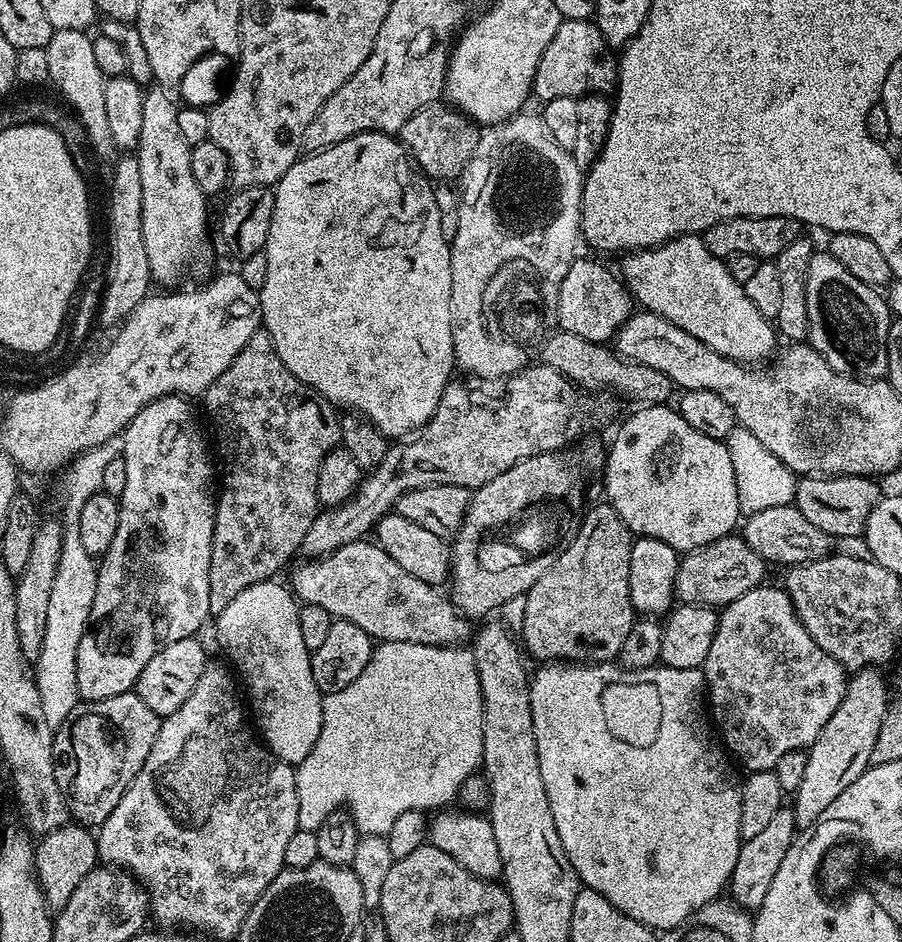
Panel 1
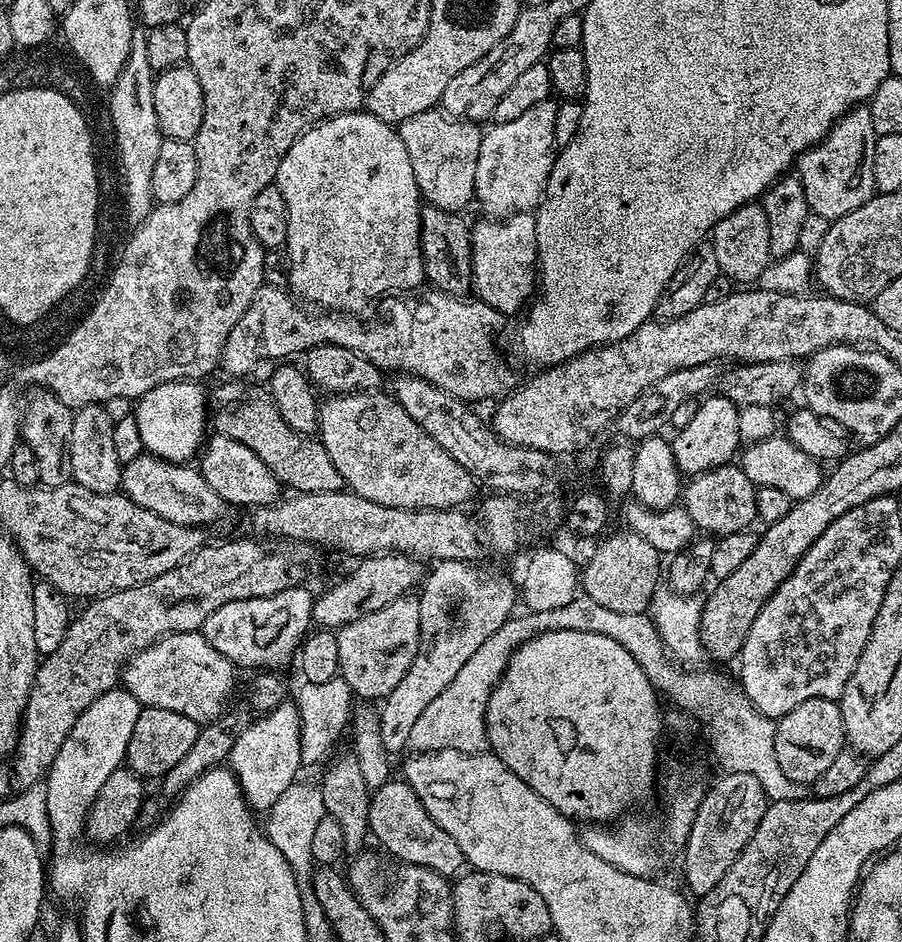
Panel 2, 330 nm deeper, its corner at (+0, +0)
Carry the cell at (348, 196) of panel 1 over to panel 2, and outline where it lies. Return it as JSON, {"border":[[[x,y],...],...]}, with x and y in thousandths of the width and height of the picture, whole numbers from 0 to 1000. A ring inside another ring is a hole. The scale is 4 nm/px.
{"border":[[[407,117],[397,119],[380,119],[378,123],[366,123],[353,132],[346,133],[335,141],[317,159],[317,168],[308,176],[306,196],[313,202],[313,210],[317,210],[317,227],[319,228],[319,257],[317,266],[322,274],[323,309],[334,320],[359,329],[399,329],[402,323],[411,318],[420,320],[425,310],[438,311],[440,308],[461,308],[471,300],[470,275],[466,269],[466,223],[468,209],[463,202],[463,193],[459,189],[459,176],[455,176],[455,163],[450,163],[450,155],[446,155],[442,139],[436,133],[424,130],[412,123]]]}

